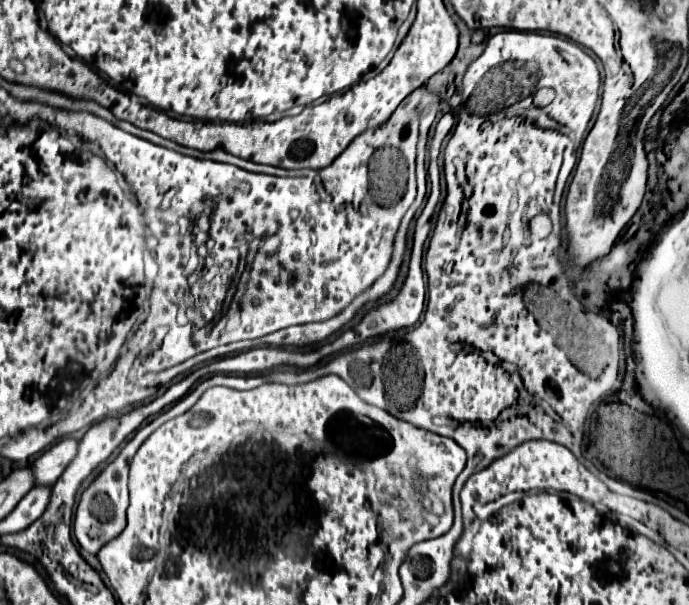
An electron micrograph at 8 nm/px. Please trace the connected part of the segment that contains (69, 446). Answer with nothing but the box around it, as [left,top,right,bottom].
[32,437,78,485]

